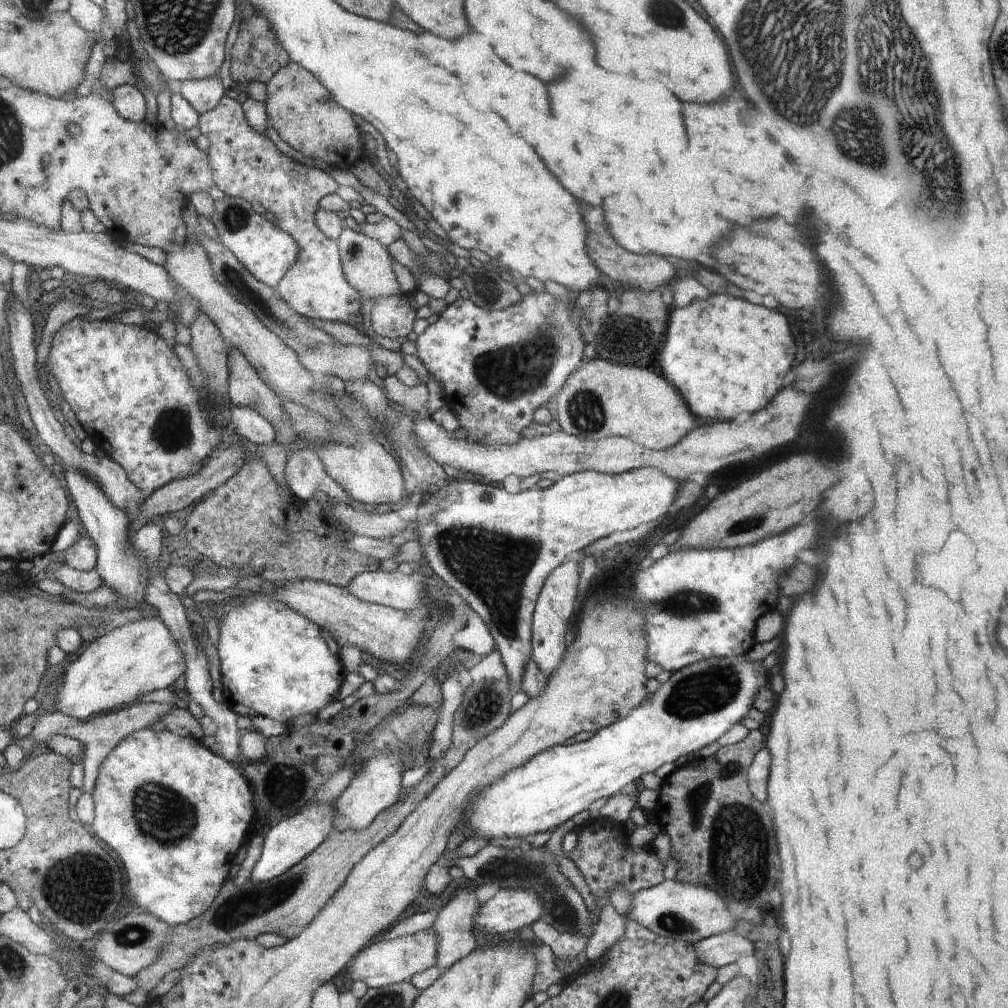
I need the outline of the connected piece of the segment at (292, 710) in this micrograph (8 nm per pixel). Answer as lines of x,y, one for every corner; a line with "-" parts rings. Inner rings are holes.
244,597
238,604
230,601
224,605
219,629
222,689
225,702
234,712
242,716
268,717
286,725
288,720
296,720
304,714
318,714
318,710
336,700
344,682
340,660
330,652
318,626
298,610
270,598

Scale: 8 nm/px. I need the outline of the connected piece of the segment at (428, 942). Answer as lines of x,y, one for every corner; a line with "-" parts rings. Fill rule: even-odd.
432,928
393,939
374,940
372,945
362,949
352,958
346,976
352,981
362,980
368,989
410,981
415,974
424,972
436,964
438,948
438,938

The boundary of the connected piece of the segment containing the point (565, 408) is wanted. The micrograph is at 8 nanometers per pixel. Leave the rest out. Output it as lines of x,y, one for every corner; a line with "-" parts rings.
598,358
580,366
556,400
557,421
562,430
589,441
626,437
642,447
660,451
679,444
694,428
692,412
668,380
656,378
646,368
628,368

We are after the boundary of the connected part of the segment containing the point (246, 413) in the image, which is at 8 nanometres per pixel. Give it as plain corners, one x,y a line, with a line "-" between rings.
242,406
231,407
231,420
235,427
235,432
242,436
246,441
255,444
266,444
275,440
275,427
256,414
252,408
242,408

